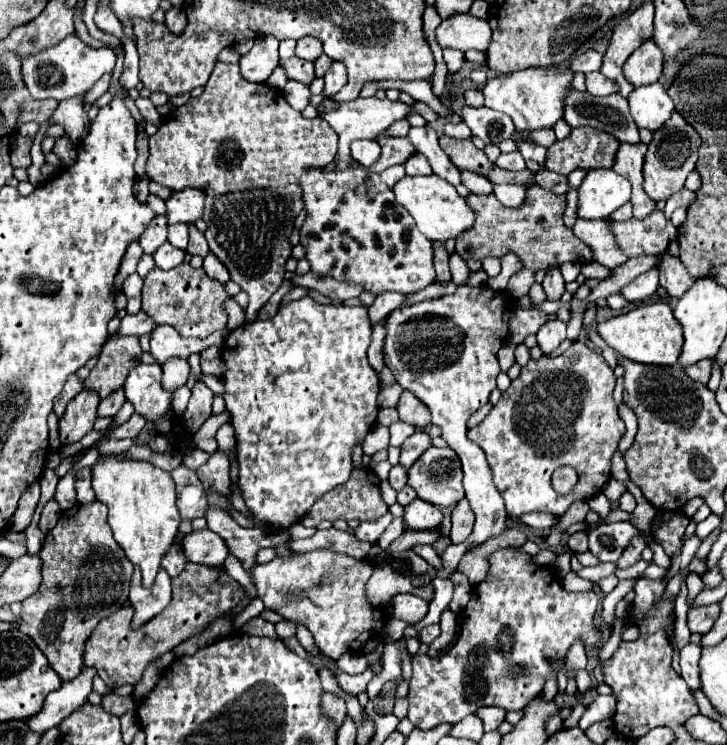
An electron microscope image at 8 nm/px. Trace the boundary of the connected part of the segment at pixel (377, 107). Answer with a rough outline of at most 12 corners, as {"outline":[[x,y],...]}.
{"outline":[[378,97],[322,101],[340,137],[336,169],[356,165],[350,143],[376,139],[412,107]]}

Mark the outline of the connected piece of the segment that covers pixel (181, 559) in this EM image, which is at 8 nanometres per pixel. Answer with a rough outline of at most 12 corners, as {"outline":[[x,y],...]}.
{"outline":[[172,543],[162,559],[170,577],[178,575],[188,559],[182,545]]}

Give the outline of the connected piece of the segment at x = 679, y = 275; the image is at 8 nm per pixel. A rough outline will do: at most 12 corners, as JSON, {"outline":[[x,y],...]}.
{"outline":[[660,255],[656,269],[670,297],[680,297],[696,281],[678,257]]}

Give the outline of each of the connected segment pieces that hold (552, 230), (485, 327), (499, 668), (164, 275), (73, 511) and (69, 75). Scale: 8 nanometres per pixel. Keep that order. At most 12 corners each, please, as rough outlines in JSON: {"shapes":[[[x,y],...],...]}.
{"shapes":[[[534,183],[520,209],[468,195],[462,259],[514,251],[524,269],[506,287],[528,295],[534,271],[592,263],[564,225],[566,195]],[[488,285],[386,317],[384,363],[458,453],[476,515],[448,579],[506,529],[466,421],[488,403],[514,305]],[[520,547],[412,657],[408,719],[520,711],[572,643],[600,649],[596,593]],[[180,263],[144,277],[142,311],[182,337],[226,329],[230,295]],[[100,501],[62,511],[22,601],[64,683],[100,619],[128,601],[134,565]],[[72,33],[24,59],[34,99],[92,89],[112,73],[116,53]]]}

